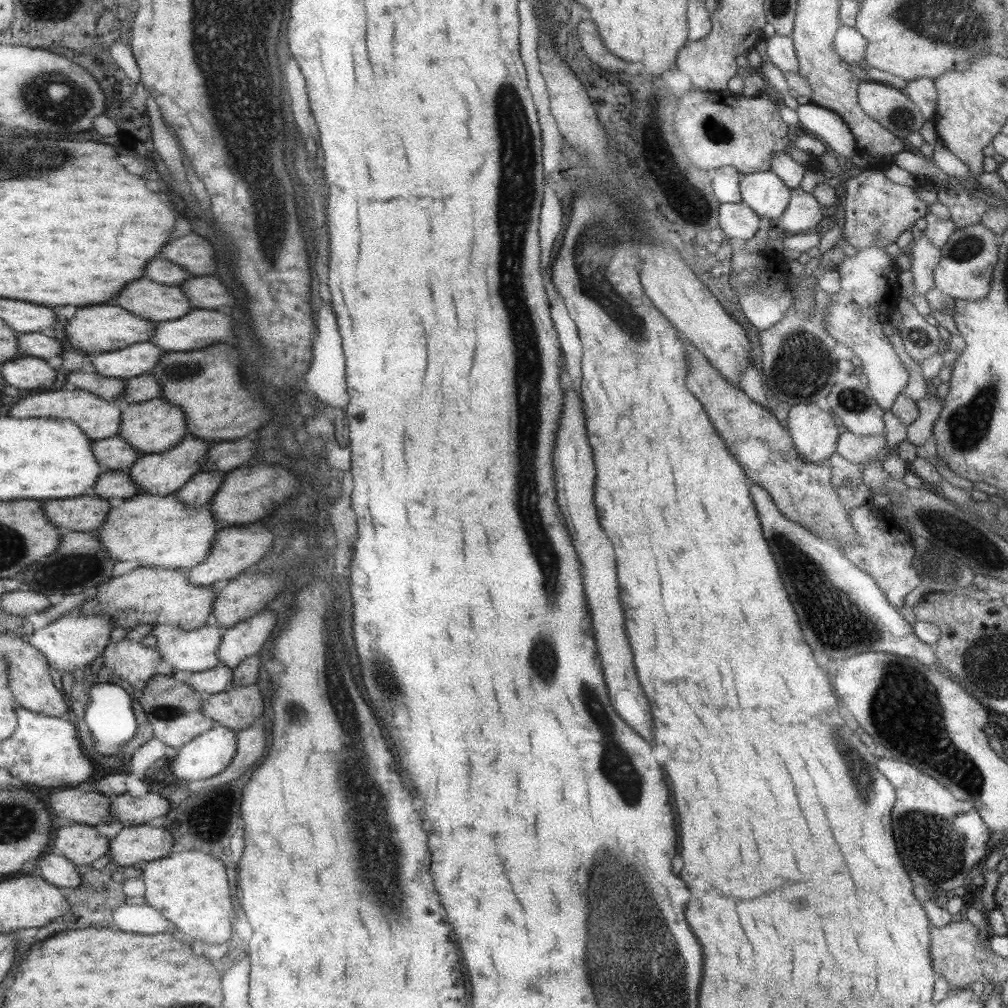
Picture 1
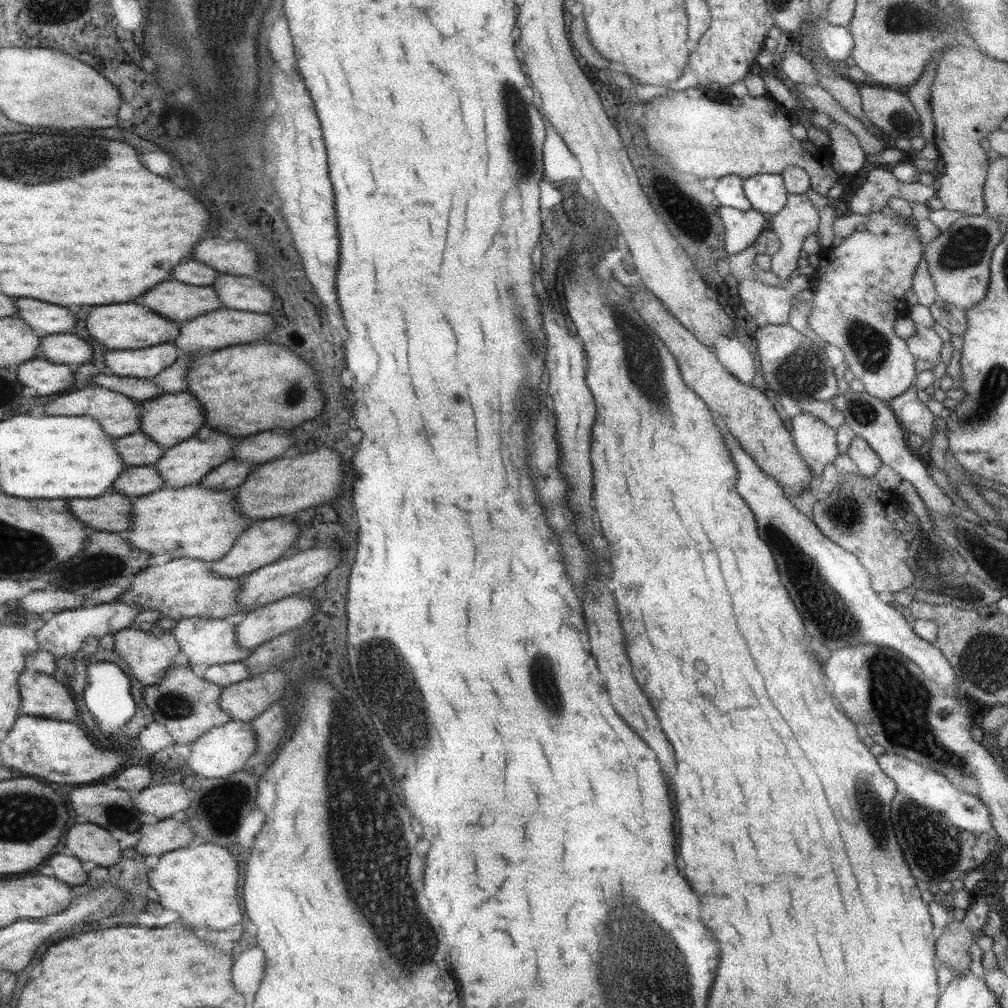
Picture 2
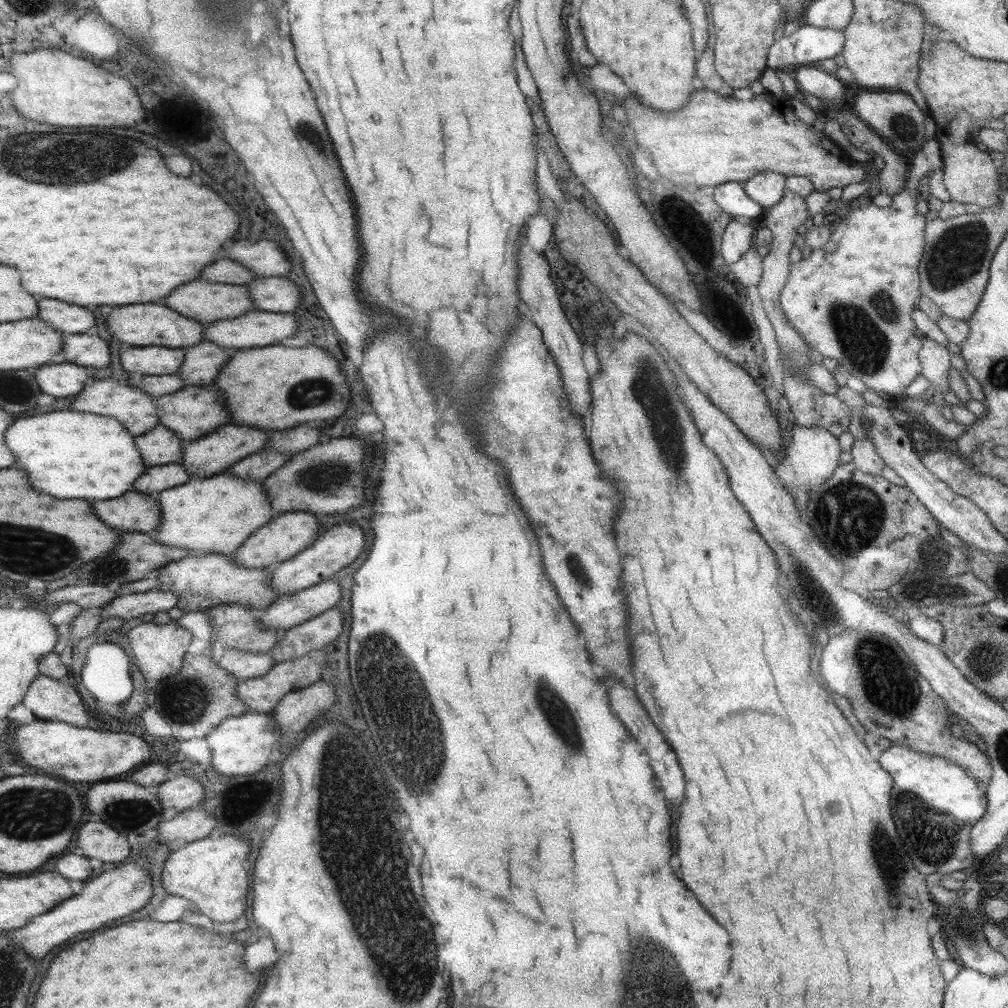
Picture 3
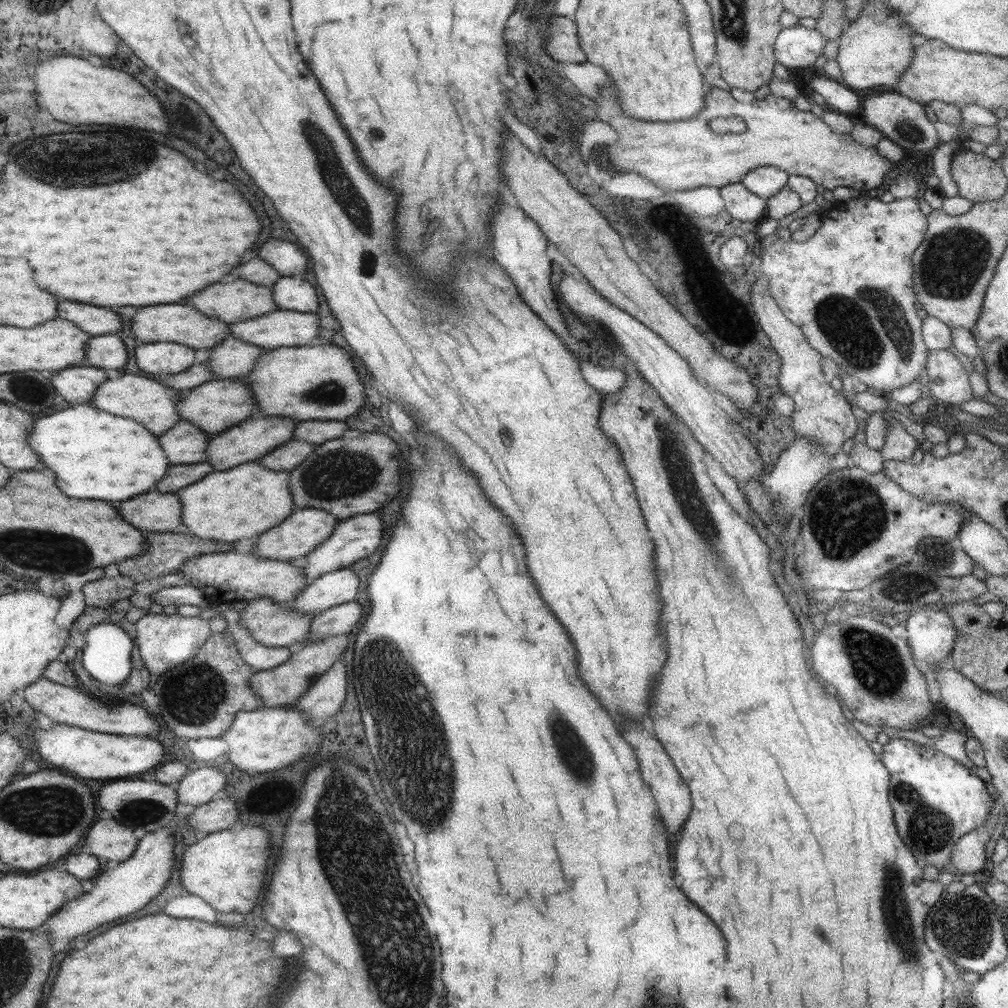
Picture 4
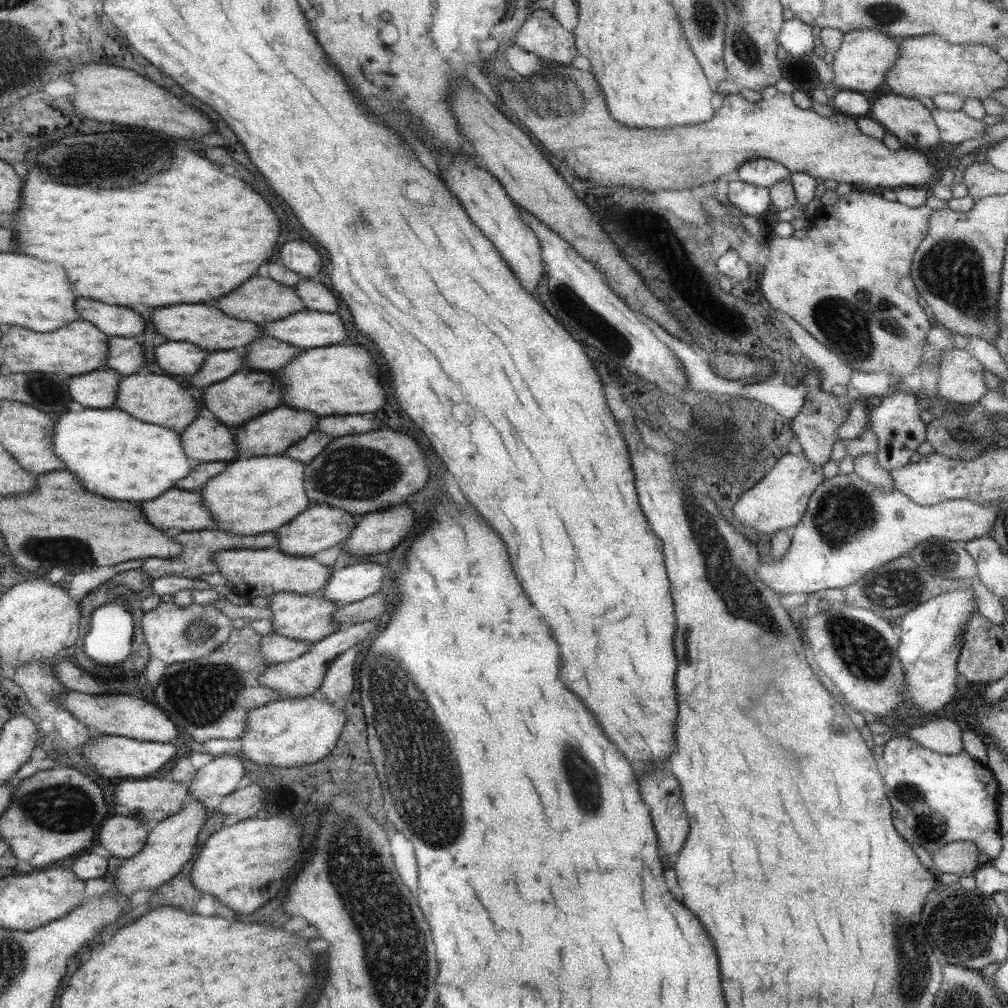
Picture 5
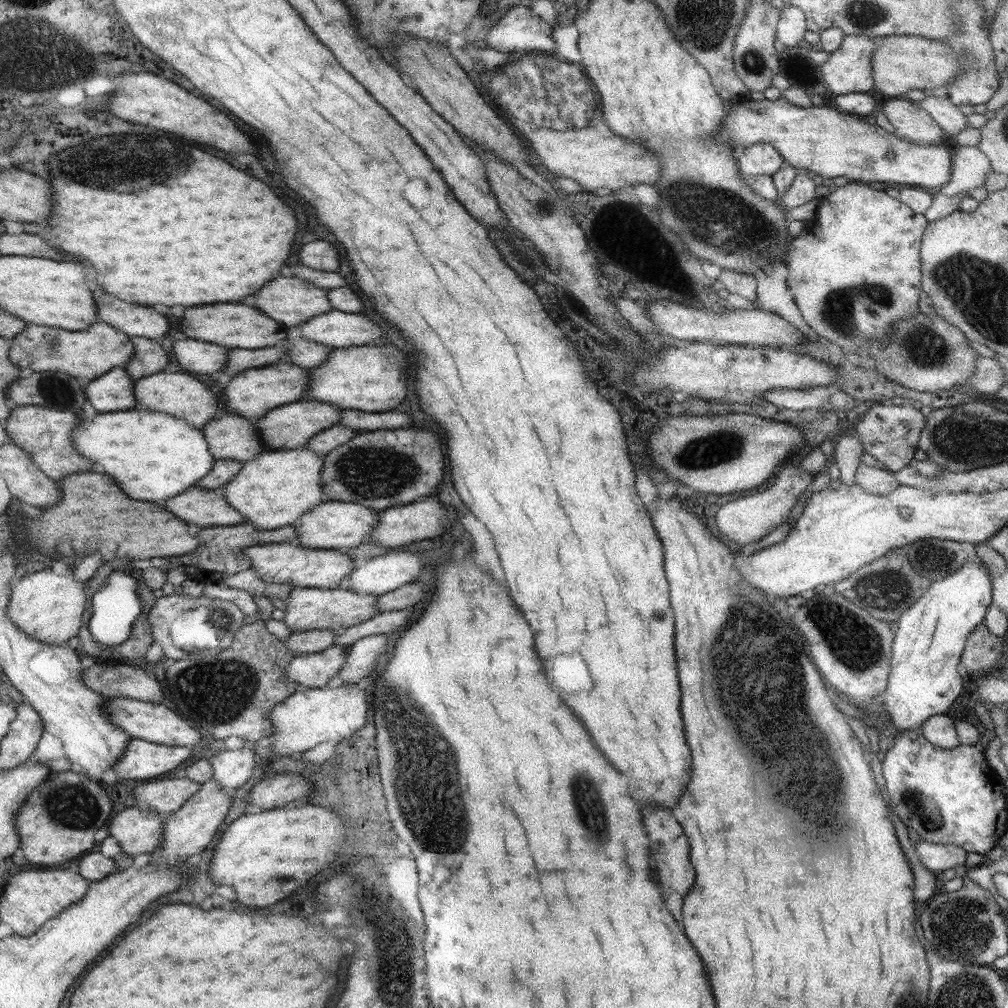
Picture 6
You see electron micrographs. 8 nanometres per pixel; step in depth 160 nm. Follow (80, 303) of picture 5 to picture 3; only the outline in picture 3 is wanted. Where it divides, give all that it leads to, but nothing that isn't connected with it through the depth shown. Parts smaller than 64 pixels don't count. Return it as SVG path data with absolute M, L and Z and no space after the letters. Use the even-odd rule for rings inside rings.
M51 298L37 300L37 318L59 332L79 334L93 328L93 314L85 308L71 306L67 302L57 302Z

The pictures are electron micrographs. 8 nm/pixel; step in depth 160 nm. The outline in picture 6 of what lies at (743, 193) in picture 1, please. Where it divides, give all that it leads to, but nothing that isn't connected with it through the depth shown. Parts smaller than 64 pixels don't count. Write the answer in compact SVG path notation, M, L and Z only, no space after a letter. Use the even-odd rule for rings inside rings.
M753 144L745 149L735 149L733 157L739 165L739 173L742 177L755 177L767 175L771 177L775 171L783 165L783 159L779 157L771 144Z

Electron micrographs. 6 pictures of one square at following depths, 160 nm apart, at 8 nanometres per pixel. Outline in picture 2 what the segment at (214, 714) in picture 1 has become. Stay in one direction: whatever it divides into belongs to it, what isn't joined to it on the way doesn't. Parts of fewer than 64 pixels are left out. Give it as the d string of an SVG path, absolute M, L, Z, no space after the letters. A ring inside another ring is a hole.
M280 667L228 685L221 689L218 696L219 708L232 720L250 722L281 699L288 681Z

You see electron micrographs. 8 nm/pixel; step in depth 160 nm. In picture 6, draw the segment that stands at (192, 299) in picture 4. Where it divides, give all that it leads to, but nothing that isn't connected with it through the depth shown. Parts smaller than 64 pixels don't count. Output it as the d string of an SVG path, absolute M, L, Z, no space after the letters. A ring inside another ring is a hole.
M283 276L273 278L267 284L263 284L263 288L259 288L255 294L251 294L251 298L253 298L253 302L251 302L253 308L261 310L265 316L273 318L273 321L277 321L286 327L296 327L308 318L332 309L327 302L325 289L317 288L309 282L303 284L301 280L283 278Z

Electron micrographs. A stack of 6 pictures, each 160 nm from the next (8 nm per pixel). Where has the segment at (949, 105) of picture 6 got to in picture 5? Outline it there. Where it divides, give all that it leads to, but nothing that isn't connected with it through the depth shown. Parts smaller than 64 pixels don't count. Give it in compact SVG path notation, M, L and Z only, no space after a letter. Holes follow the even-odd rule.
M930 110L938 128L940 140L959 145L965 140L977 140L985 135L986 124L981 119L973 119L961 110Z

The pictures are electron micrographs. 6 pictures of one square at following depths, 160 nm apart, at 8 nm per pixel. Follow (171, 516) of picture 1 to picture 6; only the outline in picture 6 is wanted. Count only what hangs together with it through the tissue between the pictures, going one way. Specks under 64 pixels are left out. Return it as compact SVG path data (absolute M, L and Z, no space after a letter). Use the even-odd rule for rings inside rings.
M306 445L291 450L267 450L242 463L237 474L214 491L224 496L228 505L243 515L245 522L259 530L293 525L303 513L324 500L318 483L322 458L323 454L311 452Z

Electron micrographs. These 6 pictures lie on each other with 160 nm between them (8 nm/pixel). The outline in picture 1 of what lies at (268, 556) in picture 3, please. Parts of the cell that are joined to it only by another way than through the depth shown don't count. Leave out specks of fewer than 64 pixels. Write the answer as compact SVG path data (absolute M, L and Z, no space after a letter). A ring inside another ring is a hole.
M257 524L248 526L231 526L219 529L211 539L211 546L203 562L192 566L187 570L186 581L193 586L221 585L230 578L235 578L241 570L255 564L269 548L271 548L273 534Z

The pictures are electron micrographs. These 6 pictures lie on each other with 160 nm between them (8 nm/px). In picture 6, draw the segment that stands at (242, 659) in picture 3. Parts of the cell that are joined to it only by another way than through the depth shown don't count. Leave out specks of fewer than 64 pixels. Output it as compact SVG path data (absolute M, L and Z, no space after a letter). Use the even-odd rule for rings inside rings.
M301 631L290 633L287 640L283 640L283 647L287 651L291 651L295 656L297 654L313 654L326 650L333 645L335 638L339 632L335 631Z

